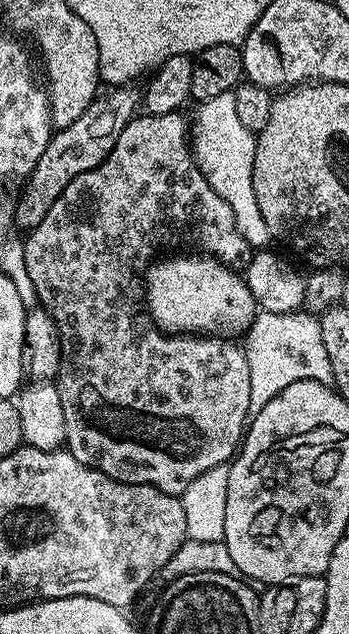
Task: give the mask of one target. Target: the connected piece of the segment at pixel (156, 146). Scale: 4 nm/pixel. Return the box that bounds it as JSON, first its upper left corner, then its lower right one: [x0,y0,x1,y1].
[23,112,252,496]

